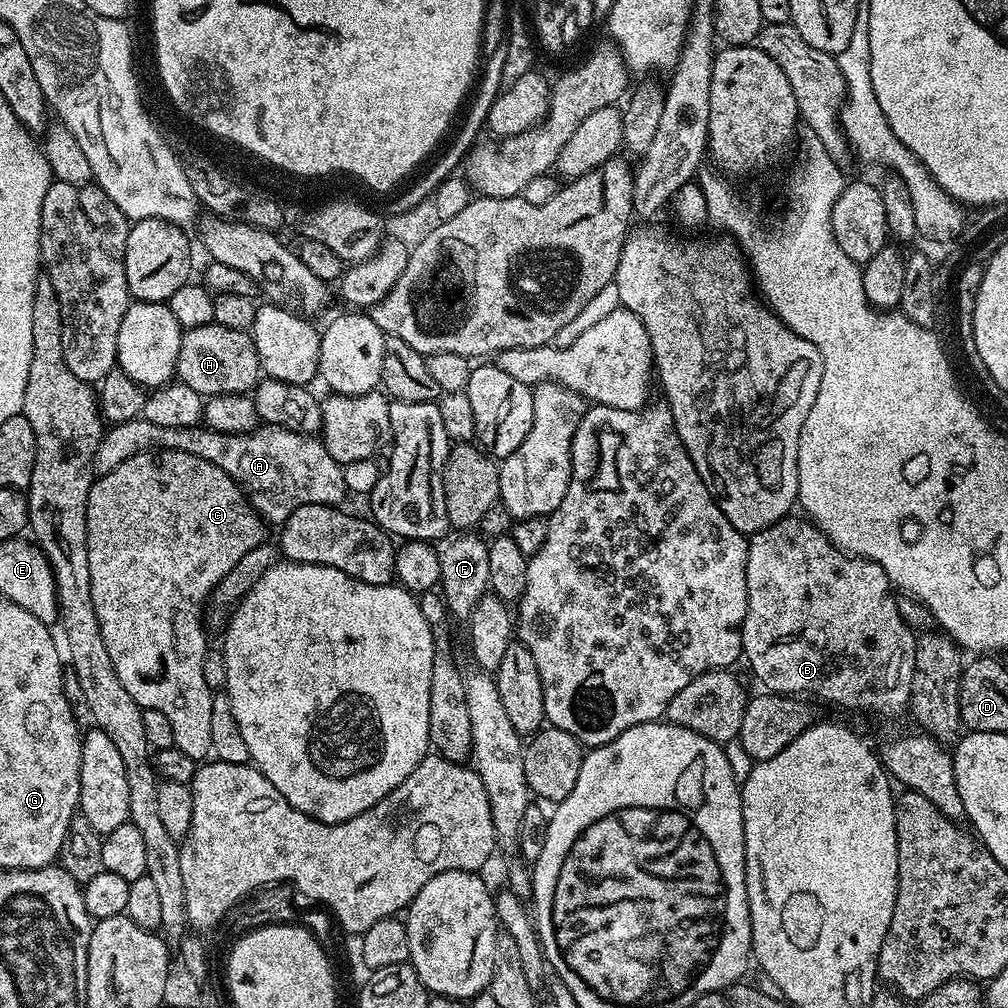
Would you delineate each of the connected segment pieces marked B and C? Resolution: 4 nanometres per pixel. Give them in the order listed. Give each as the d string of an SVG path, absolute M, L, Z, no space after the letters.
M789 514L784 519L766 526L761 532L751 533L747 537L748 553L746 554L746 594L748 609L743 626L740 627L740 647L743 659L748 659L752 672L765 684L769 693L780 696L807 698L809 701L821 700L824 704L833 704L836 708L849 708L852 712L869 712L872 716L881 716L884 720L892 720L909 711L912 699L912 667L916 657L917 637L906 626L902 614L898 614L897 597L894 595L892 583L888 575L869 560L861 560L859 556L849 556L835 548L820 532L820 529L807 518Z
M159 450L154 452L143 452L134 458L130 458L126 462L122 462L122 466L118 466L114 470L104 472L100 477L93 479L92 489L88 495L88 509L86 510L86 534L88 535L88 557L90 558L90 595L94 598L94 614L98 614L98 626L102 626L102 642L106 642L106 651L110 653L110 662L114 662L114 674L118 674L118 682L122 682L122 686L126 686L126 694L130 694L130 698L134 698L134 702L140 708L149 708L150 710L158 710L162 714L166 714L166 718L170 718L170 726L174 729L174 746L178 750L182 750L182 754L186 754L186 758L195 760L197 762L204 762L212 756L212 743L210 742L210 710L212 709L212 697L214 695L213 689L206 686L206 677L202 675L202 662L206 658L206 654L210 651L210 644L208 644L208 636L204 633L206 631L206 605L209 603L209 597L212 592L222 582L222 578L234 569L239 561L250 550L254 550L259 544L265 543L266 536L264 536L264 528L266 529L265 521L257 516L256 511L248 505L248 500L244 496L244 491L238 487L235 482L226 474L226 470L222 470L218 466L214 466L214 462L206 462L206 458L198 458L191 456L185 452L161 452Z

